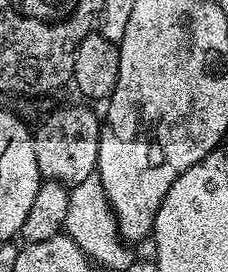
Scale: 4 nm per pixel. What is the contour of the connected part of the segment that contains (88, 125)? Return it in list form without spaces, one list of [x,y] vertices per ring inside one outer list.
[[[71,105],[53,112],[34,130],[37,169],[44,180],[61,183],[70,189],[81,185],[85,177],[96,174],[99,165],[99,145],[102,122],[100,116],[85,107]]]

